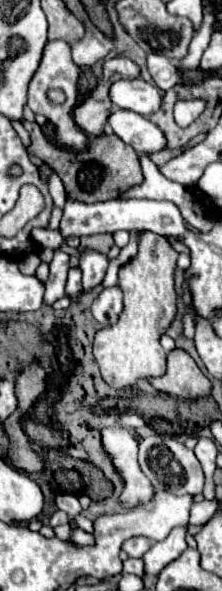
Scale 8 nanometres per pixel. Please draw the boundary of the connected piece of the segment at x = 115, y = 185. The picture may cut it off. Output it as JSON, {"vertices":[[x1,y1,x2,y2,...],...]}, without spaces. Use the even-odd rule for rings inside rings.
{"vertices":[[31,134,31,146,27,148,29,154,41,158,47,166,51,166,59,178,63,180,67,200,83,200,83,202,101,202,117,198,123,190,141,184,143,174,139,166,137,152,131,146,125,146,121,138,115,134,101,134,89,138,89,148,85,152,35,152,33,144,35,134]]}

